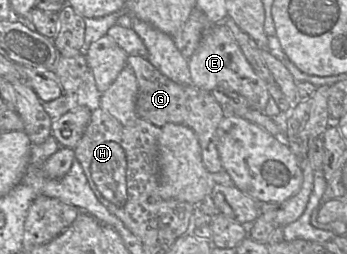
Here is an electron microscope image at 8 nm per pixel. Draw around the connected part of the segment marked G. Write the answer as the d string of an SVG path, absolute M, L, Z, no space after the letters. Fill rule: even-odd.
M128 55L127 65L133 70L138 84L136 101L138 116L158 127L174 123L191 128L200 143L204 166L209 173L220 172L223 167L216 147L216 131L226 116L223 106L211 91L197 88L192 84L176 83L163 75L146 58L140 56Z

